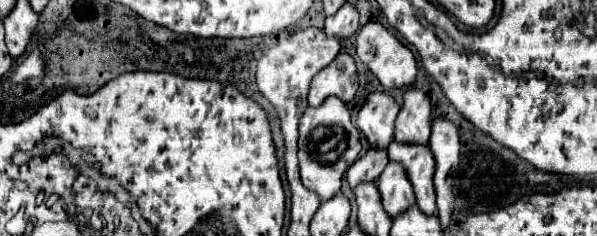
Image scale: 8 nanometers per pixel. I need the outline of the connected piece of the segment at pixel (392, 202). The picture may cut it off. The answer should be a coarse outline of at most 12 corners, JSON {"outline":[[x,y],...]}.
{"outline":[[389,163],[377,187],[395,217],[415,201],[399,163]]}

